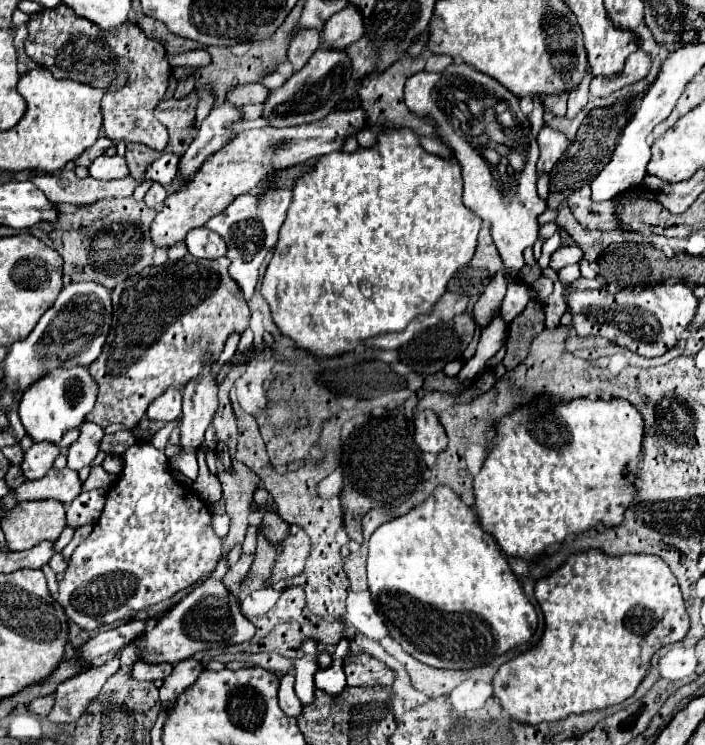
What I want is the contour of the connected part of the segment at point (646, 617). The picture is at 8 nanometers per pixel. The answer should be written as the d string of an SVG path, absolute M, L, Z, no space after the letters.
M597 550L575 554L565 566L535 584L535 598L545 616L541 642L503 664L493 678L493 696L511 718L525 724L559 722L571 714L603 710L625 702L649 674L653 654L663 646L681 642L689 632L689 616L677 578L657 556L623 554L607 558Z

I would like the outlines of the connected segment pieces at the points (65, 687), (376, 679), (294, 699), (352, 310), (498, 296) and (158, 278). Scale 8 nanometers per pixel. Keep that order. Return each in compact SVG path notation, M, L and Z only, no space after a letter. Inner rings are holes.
M119 656L99 666L89 666L77 676L59 684L55 692L55 706L49 712L49 720L57 724L71 724L85 714L89 702L97 698L103 684L119 670Z
M347 652L343 660L343 670L347 676L347 686L365 686L365 684L385 684L391 686L395 672L369 656L367 652Z
M286 674L280 679L278 691L279 706L287 716L298 716L303 710L303 704L294 692L295 678Z
M385 130L385 132L379 132L379 144L375 148L359 148L355 154L335 152L335 154L325 154L323 158L319 158L315 170L303 174L303 178L299 178L295 184L293 202L287 210L287 218L279 232L279 242L275 246L273 258L267 266L267 272L261 284L261 294L271 308L273 322L279 328L279 332L293 342L295 350L305 350L313 354L317 360L325 360L333 356L343 356L345 342L349 348L355 348L361 344L361 340L369 340L387 332L401 332L417 316L431 314L441 294L445 294L453 274L473 258L477 248L477 234L481 228L481 220L463 206L461 190L463 190L463 178L461 178L459 164L447 162L435 154L425 152L419 144L417 134L413 134L411 130ZM363 284L371 286L373 290L371 298L363 296L363 290L361 290Z
M497 274L491 284L485 288L485 292L479 296L479 300L473 306L473 318L475 322L483 328L485 322L489 322L489 318L493 318L493 314L497 314L501 310L501 302L505 298L505 290L507 290L507 282L503 274Z
M187 254L177 262L145 268L141 274L135 274L113 288L113 326L101 356L89 366L89 372L99 386L97 402L85 420L99 424L101 428L107 428L109 424L123 424L127 428L137 426L145 418L149 402L159 398L169 386L183 388L197 378L207 354L217 358L231 334L243 334L249 328L251 312L239 284L229 274L229 264L227 258L199 260Z

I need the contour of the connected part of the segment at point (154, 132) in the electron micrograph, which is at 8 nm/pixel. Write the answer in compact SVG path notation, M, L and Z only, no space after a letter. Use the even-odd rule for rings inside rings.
M63 2L57 8L47 8L41 14L33 14L27 28L27 56L37 56L41 60L37 64L45 66L59 80L75 80L107 90L119 70L129 74L125 86L121 90L107 93L101 102L103 132L111 142L141 142L157 152L167 146L167 130L153 116L155 106L167 92L171 74L165 48L159 42L145 38L141 28L135 24L125 24L115 30L99 30L93 22L73 14L73 10L69 10L69 6Z

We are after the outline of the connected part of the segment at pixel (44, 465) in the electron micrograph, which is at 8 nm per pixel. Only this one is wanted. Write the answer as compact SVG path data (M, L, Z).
M39 442L33 444L21 462L21 472L27 480L37 480L43 478L43 474L47 474L53 468L53 460L61 454L61 448L57 444L49 444L49 442Z

